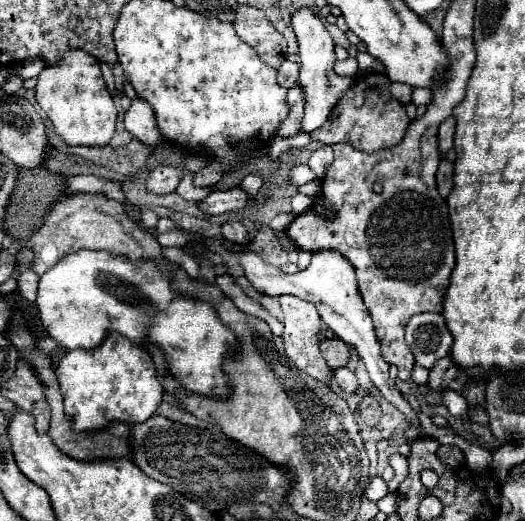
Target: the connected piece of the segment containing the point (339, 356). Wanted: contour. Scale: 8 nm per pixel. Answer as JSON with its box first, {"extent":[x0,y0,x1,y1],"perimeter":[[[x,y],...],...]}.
{"extent":[321,337,349,367],"perimeter":[[[333,337],[333,339],[323,339],[321,341],[321,353],[327,361],[329,367],[343,367],[349,361],[349,347],[345,343],[341,343],[341,339]]]}

